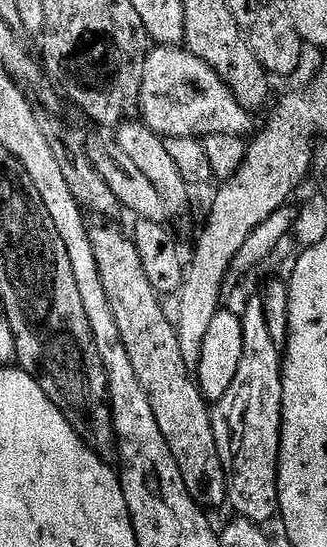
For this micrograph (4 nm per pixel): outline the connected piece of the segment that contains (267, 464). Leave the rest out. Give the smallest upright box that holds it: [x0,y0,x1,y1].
[212,296,283,526]

